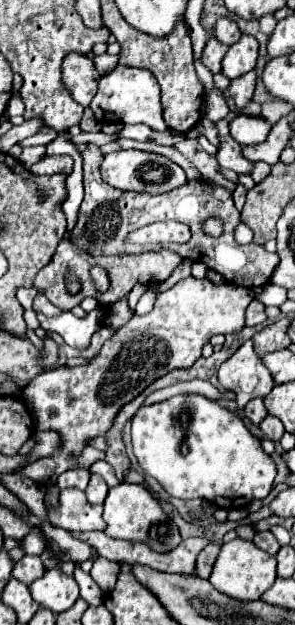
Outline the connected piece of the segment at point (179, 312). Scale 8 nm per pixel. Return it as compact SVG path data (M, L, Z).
M186 277L164 291L148 315L134 315L120 327L86 365L62 365L32 379L30 385L22 389L22 395L34 417L34 429L58 432L64 448L28 465L20 473L39 485L49 486L54 485L62 473L76 469L76 458L88 441L103 436L126 403L136 399L158 377L174 369L192 367L212 335L228 335L244 329L244 313L252 295L252 289L240 285L212 283L206 277Z

